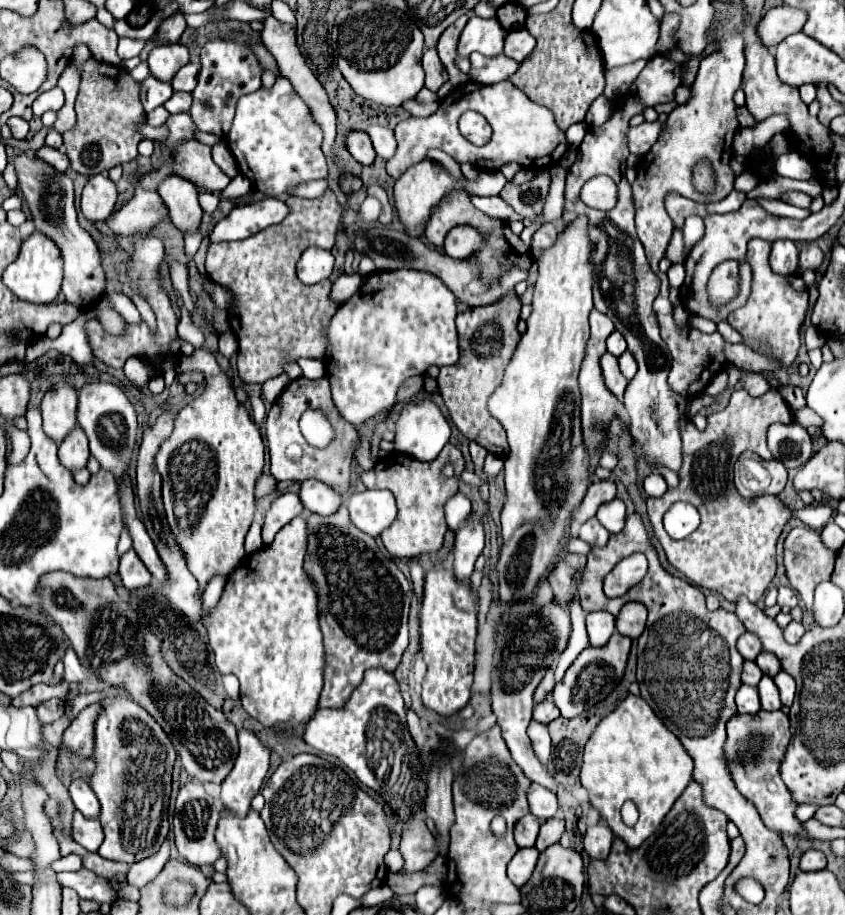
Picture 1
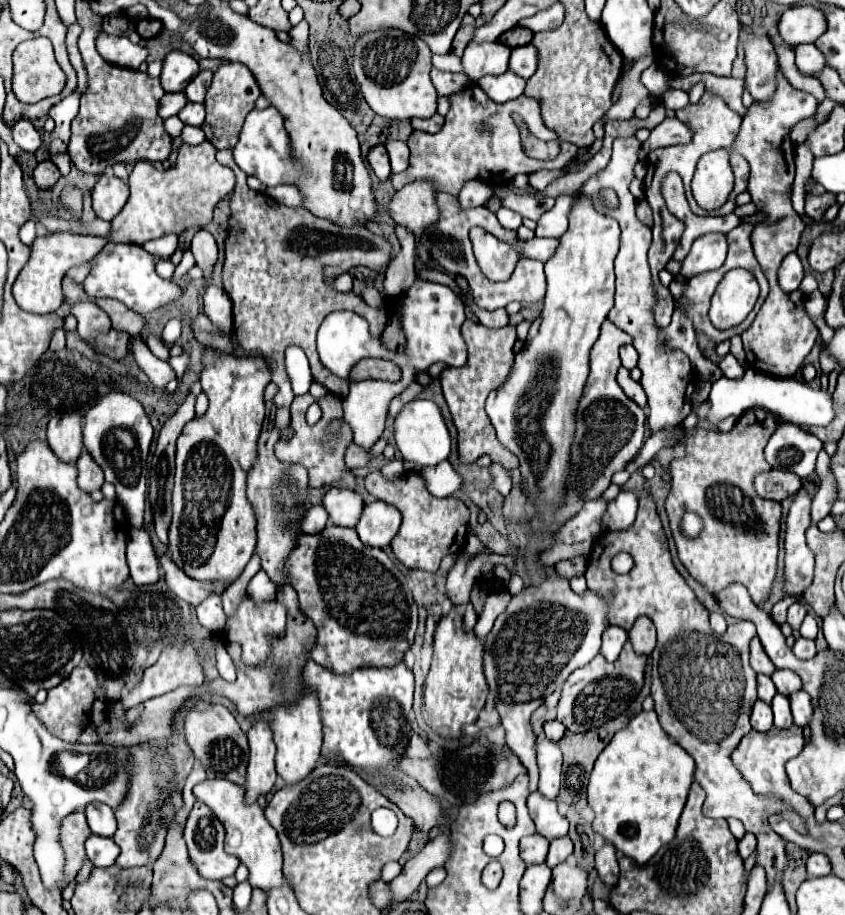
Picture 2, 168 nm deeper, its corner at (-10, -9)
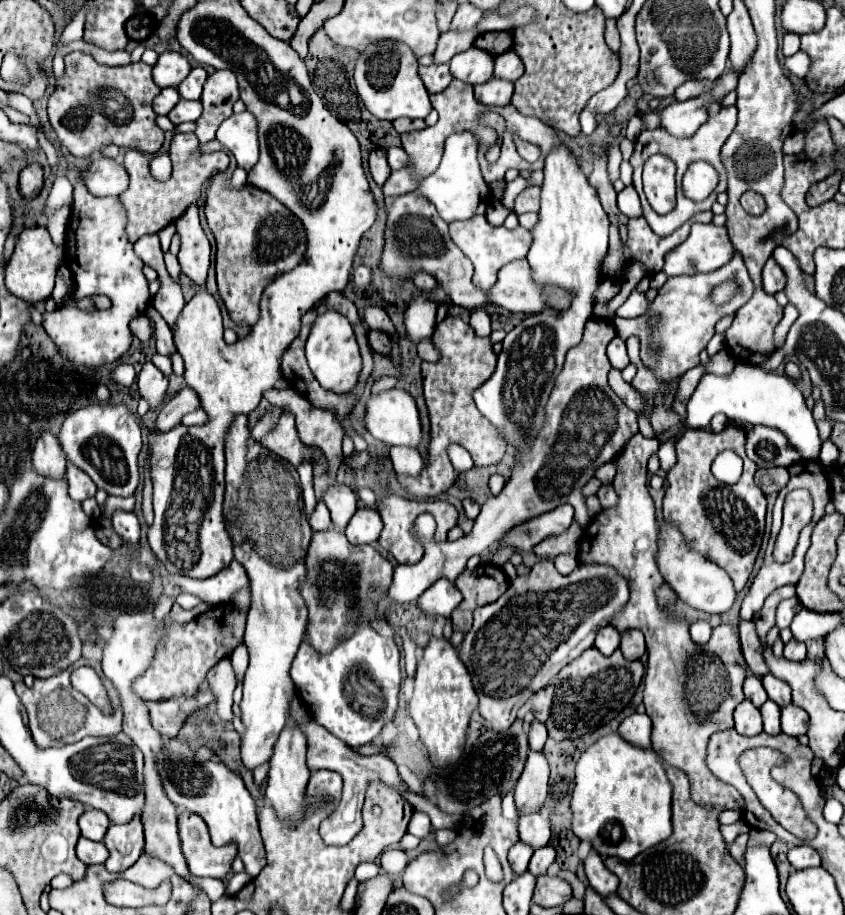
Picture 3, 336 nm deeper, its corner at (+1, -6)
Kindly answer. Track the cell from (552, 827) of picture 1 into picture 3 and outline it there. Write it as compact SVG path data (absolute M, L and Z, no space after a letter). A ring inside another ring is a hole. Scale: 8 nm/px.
M544 846L544 848L538 848L530 860L530 866L528 870L534 874L534 876L542 876L546 874L548 866L554 862L556 858L556 850L552 846Z

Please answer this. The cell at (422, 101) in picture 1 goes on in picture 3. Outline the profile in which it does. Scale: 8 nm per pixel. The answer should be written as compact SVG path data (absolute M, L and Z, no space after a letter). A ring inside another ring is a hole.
M398 118L398 120L394 120L392 124L394 124L394 128L396 128L398 134L414 132L414 130L422 130L422 128L426 128L424 120L408 120L408 118Z

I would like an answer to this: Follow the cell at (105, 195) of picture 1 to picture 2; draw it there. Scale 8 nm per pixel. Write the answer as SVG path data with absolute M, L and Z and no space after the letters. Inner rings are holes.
M103 173L93 187L93 211L99 219L111 221L129 199L129 187L113 173Z

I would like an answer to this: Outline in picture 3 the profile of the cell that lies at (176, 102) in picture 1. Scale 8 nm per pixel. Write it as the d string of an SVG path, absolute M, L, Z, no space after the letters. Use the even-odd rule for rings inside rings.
M180 100L172 112L168 114L168 118L172 120L172 124L182 124L182 122L194 122L198 120L202 114L202 102L200 100Z

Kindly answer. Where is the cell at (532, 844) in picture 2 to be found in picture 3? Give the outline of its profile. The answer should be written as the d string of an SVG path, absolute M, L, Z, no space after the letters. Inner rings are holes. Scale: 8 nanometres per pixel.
M516 842L512 848L510 848L510 854L508 854L508 862L514 870L514 874L522 874L528 870L528 862L532 858L532 848L528 848L528 844L520 844Z

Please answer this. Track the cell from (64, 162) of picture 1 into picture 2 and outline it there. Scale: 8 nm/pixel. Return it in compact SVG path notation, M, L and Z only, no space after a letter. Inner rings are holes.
M43 161L33 171L33 179L39 189L51 189L59 181L59 177L61 173L53 161Z

